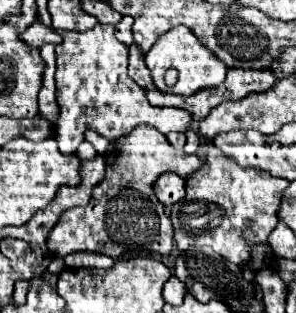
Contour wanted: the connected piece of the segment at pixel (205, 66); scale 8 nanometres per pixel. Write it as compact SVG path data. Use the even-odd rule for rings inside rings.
M173 27L165 35L161 35L161 39L157 39L157 43L145 55L145 63L151 71L153 85L161 93L175 93L175 95L183 95L183 97L195 95L197 91L207 89L207 87L217 87L225 81L225 75L227 75L227 67L209 49L205 49L205 45L201 45L201 41L197 37L193 37L187 27ZM167 69L179 71L179 79L173 87L167 87L163 81L163 75Z

